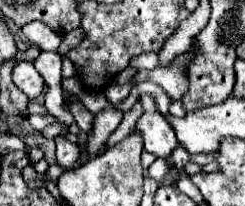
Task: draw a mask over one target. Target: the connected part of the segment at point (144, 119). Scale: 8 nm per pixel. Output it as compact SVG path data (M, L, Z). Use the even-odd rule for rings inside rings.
M142 95L144 115L138 119L138 129L144 133L144 149L160 159L168 159L178 145L174 129L158 113L150 95Z

